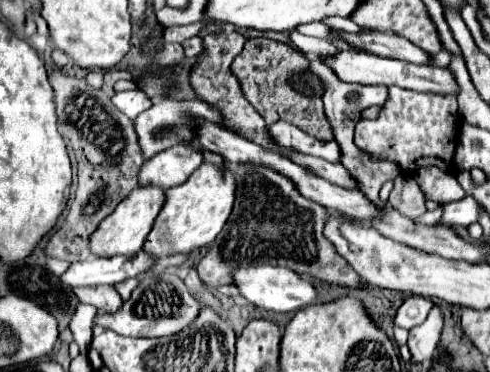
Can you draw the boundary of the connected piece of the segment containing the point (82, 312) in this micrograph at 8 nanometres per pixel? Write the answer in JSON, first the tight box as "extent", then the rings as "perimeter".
{"extent":[69,304,97,353],"perimeter":[[[80,304],[71,319],[71,325],[69,329],[73,331],[73,337],[75,337],[75,343],[79,345],[81,353],[87,353],[89,349],[89,343],[91,343],[91,323],[93,323],[93,317],[97,315],[97,307],[93,305]]]}

